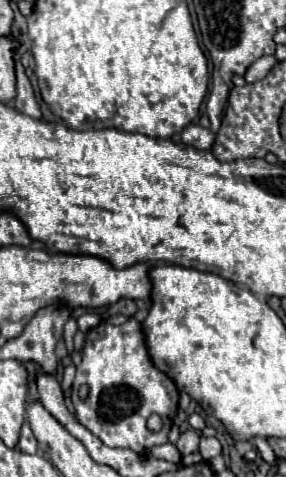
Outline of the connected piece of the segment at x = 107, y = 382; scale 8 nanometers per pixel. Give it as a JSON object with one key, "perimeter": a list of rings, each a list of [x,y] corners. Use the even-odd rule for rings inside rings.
{"perimeter":[[[129,318],[121,326],[103,322],[87,332],[83,362],[77,366],[71,400],[77,420],[83,426],[87,426],[107,446],[129,448],[133,452],[143,452],[145,448],[165,444],[179,408],[177,386],[151,362],[141,322],[135,318]],[[79,386],[89,386],[85,400],[79,398]],[[151,414],[159,414],[163,420],[163,428],[159,432],[149,432],[145,426]]]}

